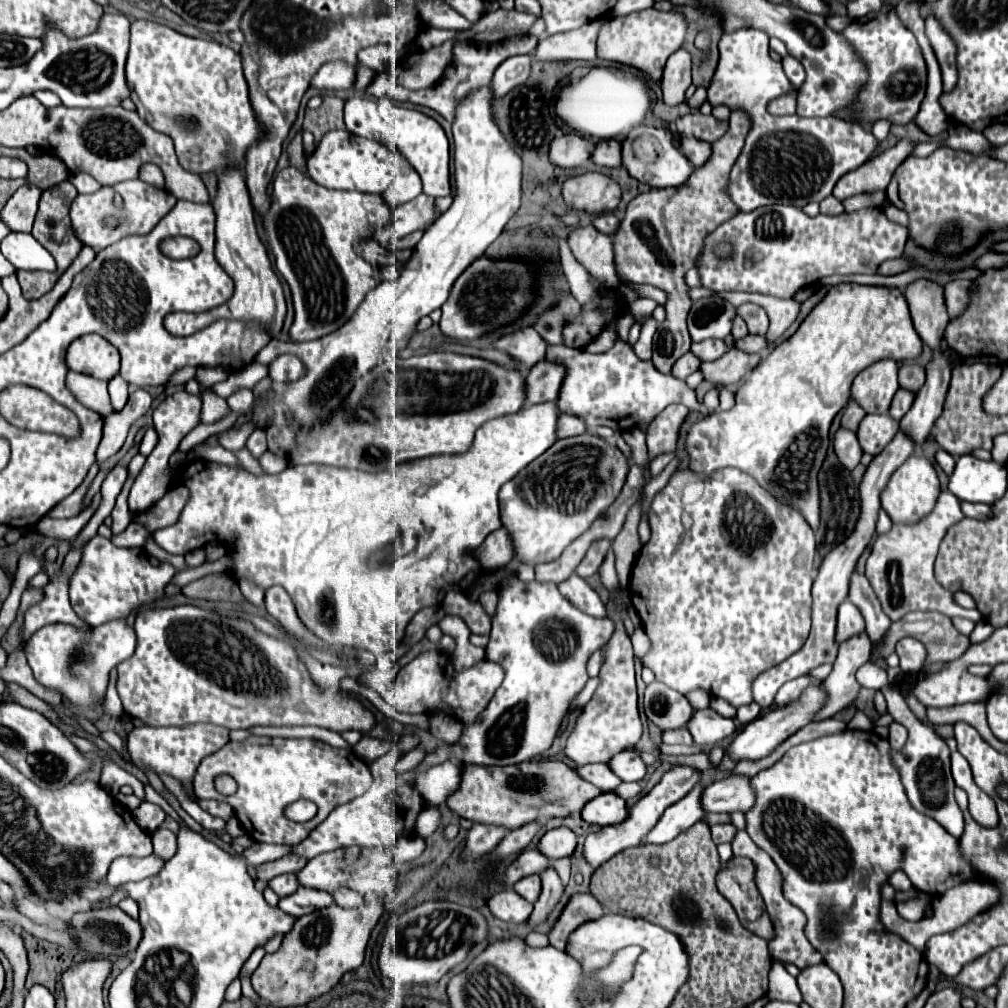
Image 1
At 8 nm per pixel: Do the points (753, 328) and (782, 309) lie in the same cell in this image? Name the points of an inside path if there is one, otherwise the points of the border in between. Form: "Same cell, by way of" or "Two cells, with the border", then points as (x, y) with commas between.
Two cells, with the border (735, 308), (738, 308), (738, 306), (742, 306), (742, 304), (748, 303), (762, 306), (762, 308), (766, 310), (769, 318), (769, 328), (765, 335)

